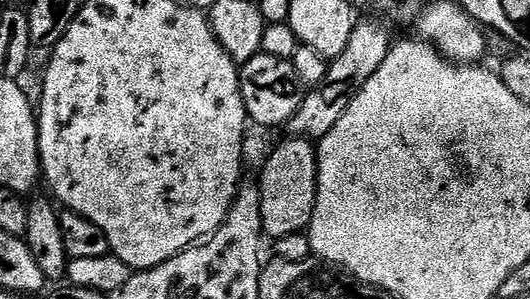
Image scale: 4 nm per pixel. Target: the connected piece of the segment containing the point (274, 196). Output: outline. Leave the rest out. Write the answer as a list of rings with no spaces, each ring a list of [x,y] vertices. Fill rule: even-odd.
[[[293,135],[287,138],[271,151],[262,169],[262,181],[257,182],[262,231],[270,239],[309,230],[312,211],[316,207],[318,151],[315,142]]]

